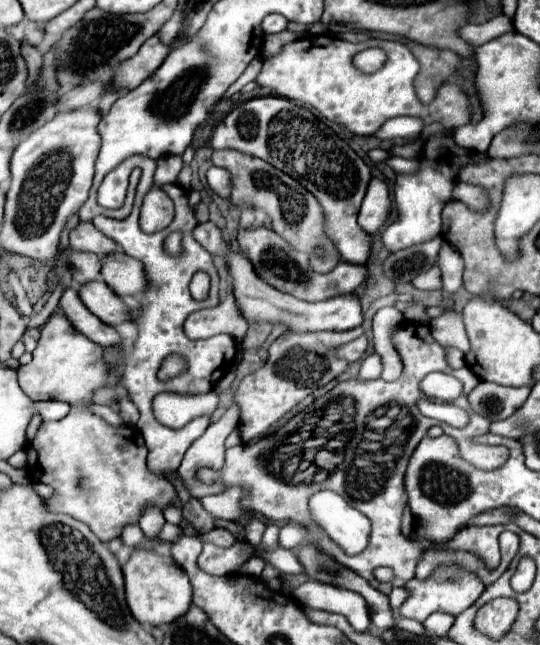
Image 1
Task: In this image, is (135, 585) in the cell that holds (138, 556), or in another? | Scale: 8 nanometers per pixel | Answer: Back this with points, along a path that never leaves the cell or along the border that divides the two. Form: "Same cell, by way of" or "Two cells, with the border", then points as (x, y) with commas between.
Same cell, by way of (130, 575)

